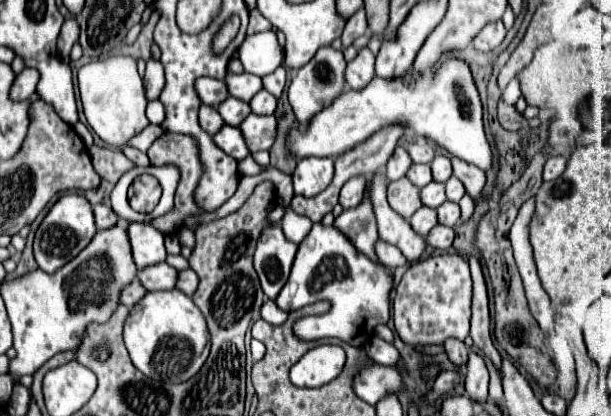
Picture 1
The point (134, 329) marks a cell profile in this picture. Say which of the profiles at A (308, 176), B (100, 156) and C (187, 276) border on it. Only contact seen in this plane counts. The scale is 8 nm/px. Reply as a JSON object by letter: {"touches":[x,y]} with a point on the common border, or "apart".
{"A":"apart","B":"apart","C":{"touches":[182,292]}}

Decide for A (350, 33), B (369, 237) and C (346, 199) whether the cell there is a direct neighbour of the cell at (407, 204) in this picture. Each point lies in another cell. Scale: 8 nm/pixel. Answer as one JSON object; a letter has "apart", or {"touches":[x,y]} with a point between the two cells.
{"A":"apart","B":"apart","C":"apart"}

